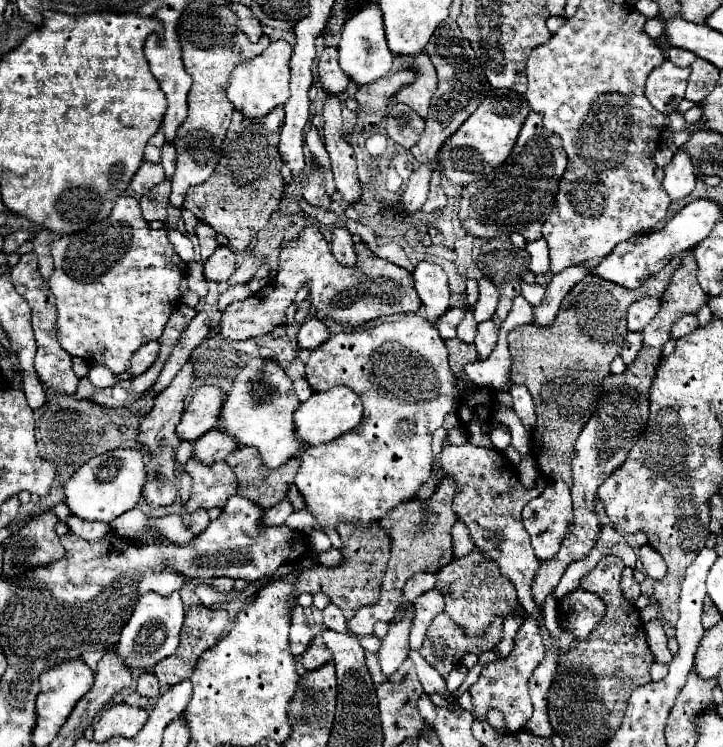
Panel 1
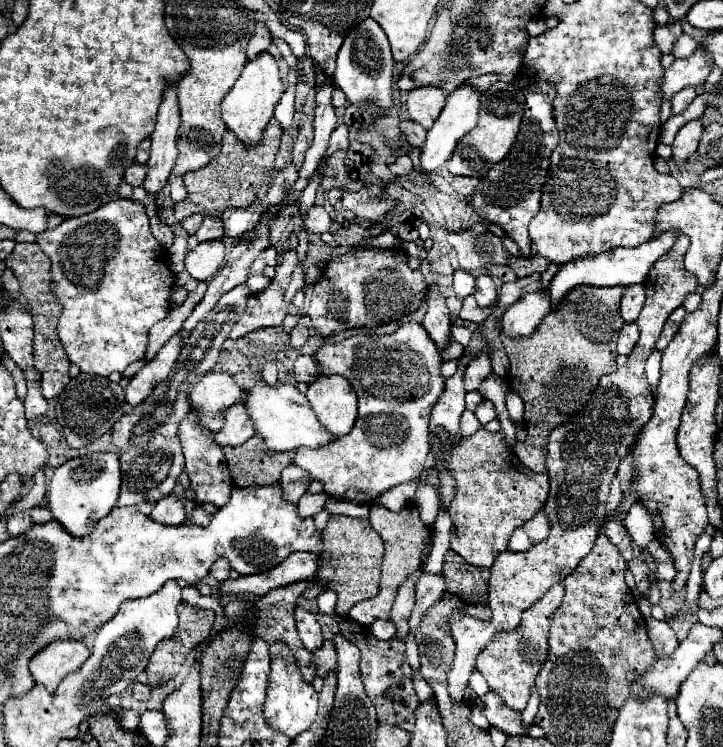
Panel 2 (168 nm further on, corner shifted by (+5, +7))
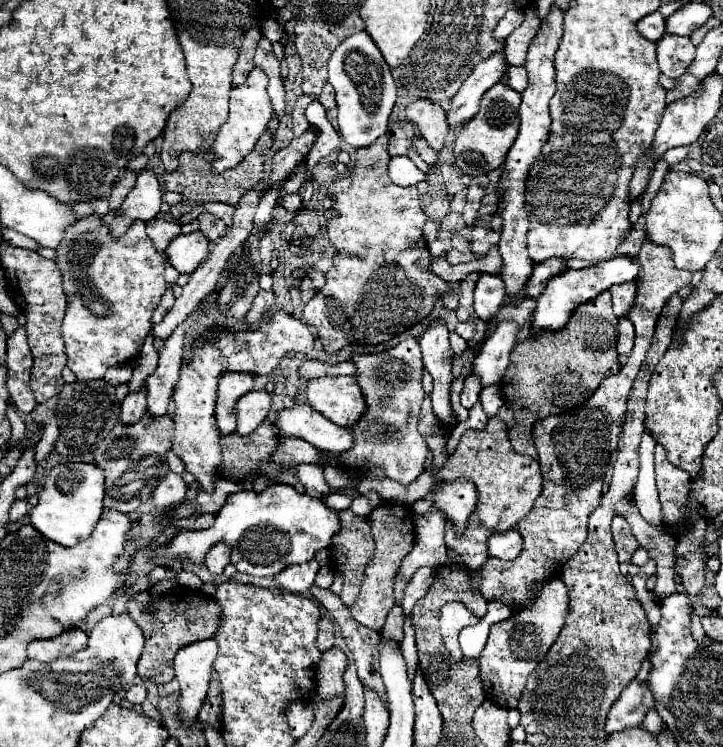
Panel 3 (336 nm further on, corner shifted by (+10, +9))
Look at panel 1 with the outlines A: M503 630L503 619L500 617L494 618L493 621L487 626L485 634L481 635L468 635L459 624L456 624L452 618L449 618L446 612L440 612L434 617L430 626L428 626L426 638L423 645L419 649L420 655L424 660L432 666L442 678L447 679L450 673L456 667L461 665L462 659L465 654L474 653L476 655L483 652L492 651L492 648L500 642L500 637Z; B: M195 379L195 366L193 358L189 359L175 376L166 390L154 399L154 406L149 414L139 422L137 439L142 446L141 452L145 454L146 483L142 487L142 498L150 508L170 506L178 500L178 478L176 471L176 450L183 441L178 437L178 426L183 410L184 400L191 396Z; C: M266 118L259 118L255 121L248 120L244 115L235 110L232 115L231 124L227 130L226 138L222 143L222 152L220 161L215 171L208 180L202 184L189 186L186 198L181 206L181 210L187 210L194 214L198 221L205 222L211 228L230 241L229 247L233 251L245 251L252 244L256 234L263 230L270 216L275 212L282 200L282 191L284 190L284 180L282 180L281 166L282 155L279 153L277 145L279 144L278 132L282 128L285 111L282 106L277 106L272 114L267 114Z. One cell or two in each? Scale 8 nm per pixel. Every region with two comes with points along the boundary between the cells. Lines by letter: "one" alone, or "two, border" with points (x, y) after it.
A: one
B: one
C: one

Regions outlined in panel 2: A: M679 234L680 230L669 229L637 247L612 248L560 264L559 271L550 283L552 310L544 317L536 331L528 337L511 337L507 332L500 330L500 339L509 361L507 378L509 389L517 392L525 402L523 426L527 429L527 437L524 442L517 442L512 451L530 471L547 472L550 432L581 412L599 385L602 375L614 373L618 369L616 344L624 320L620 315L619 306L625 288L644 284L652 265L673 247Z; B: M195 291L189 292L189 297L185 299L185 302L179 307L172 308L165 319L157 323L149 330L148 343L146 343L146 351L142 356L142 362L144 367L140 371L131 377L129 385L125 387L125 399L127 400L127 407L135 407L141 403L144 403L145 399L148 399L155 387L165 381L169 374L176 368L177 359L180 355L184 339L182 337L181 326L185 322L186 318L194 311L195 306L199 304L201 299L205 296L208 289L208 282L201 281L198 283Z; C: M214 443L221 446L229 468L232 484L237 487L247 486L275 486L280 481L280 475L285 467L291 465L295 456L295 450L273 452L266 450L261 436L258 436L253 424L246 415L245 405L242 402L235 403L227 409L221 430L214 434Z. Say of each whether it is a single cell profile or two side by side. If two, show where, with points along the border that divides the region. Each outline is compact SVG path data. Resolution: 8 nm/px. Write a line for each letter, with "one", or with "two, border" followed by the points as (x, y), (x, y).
A: two, border (625, 287), (622, 285), (577, 285), (552, 308)
B: two, border (180, 330), (175, 332), (154, 356), (144, 364)
C: two, border (256, 434), (238, 445), (226, 445), (222, 448)

